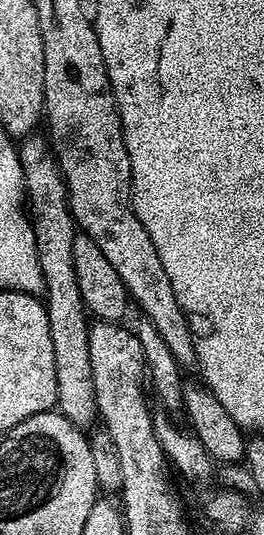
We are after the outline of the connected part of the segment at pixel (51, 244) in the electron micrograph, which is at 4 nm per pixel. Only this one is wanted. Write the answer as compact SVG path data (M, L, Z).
M30 135L20 142L19 156L25 176L27 212L33 223L39 267L45 280L43 300L47 323L51 327L51 347L55 347L56 408L72 425L85 431L98 420L99 414L95 403L95 375L91 375L91 321L87 316L83 295L79 295L75 258L71 256L71 246L75 244L79 230L69 210L69 194L65 191L61 166L53 156L50 142L44 136L37 136Z

